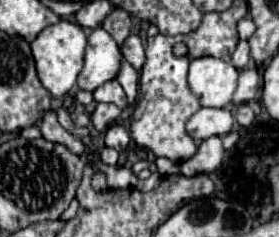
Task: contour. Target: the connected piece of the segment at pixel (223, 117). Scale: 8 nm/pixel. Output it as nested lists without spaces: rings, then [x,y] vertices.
[[[201,108],[187,120],[185,130],[195,142],[209,136],[225,136],[233,130],[233,116],[227,108]]]

